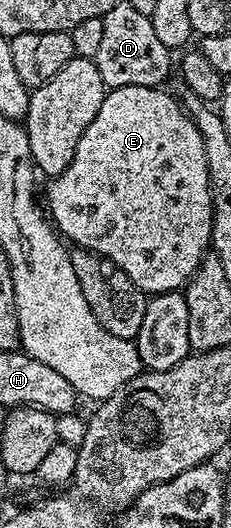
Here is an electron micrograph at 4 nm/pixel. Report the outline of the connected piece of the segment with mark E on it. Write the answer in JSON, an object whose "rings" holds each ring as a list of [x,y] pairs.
{"rings":[[[156,86],[110,90],[100,104],[100,112],[96,112],[96,120],[84,128],[72,164],[49,183],[46,198],[44,194],[49,217],[67,243],[74,242],[70,244],[112,260],[147,296],[181,291],[207,257],[214,231],[204,140],[177,97],[164,91]]]}

